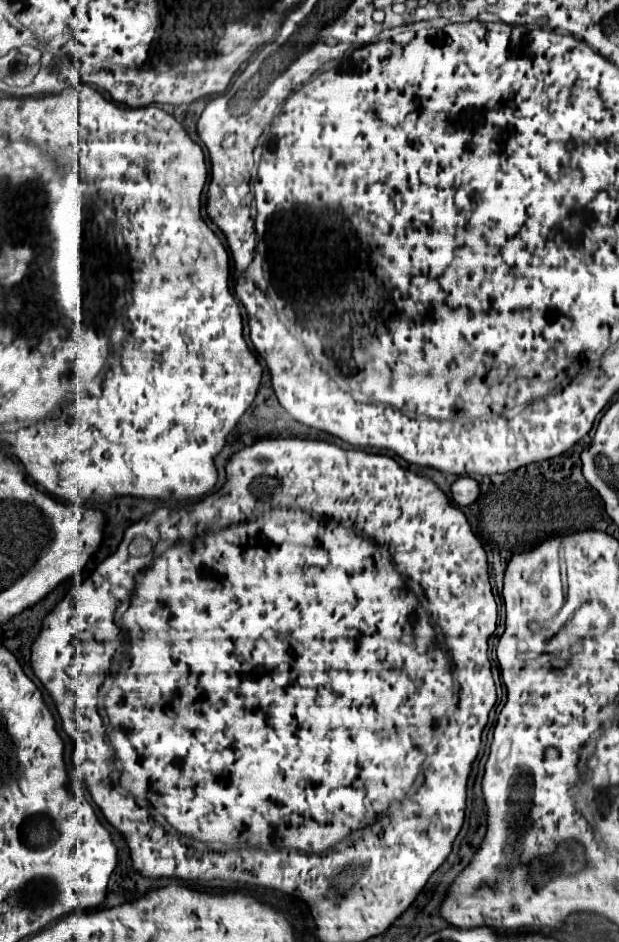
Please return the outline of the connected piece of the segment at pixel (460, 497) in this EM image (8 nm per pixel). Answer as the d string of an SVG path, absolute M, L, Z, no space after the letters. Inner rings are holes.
M458 477L452 485L452 499L464 507L464 505L472 505L476 499L480 497L480 485L476 479L472 477Z

